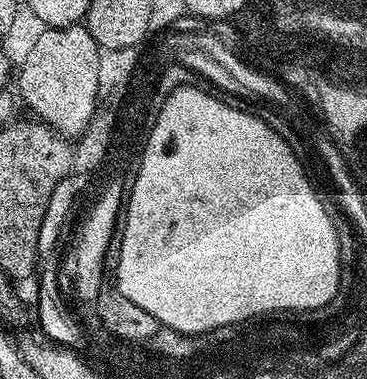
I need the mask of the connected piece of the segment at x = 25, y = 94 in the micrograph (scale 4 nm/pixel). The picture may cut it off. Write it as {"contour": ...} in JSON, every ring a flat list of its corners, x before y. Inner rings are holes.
{"contour":[[76,25,73,27,52,27,50,29,43,29,43,32,36,37,35,40,31,43,31,48,27,51,27,56,23,59,23,64,20,67,17,67,17,75,19,71,19,95,18,98,21,100,23,98,23,103,26,107,26,110,30,114,36,113,39,111,40,115,47,116,47,119,51,120,51,123,57,127,63,128,63,131,77,131,83,123,86,123,87,116,90,115,91,103,95,98,97,98,97,69,99,68,99,61,101,58,101,48,99,48,96,43,93,41,93,37,87,31,86,26]]}

